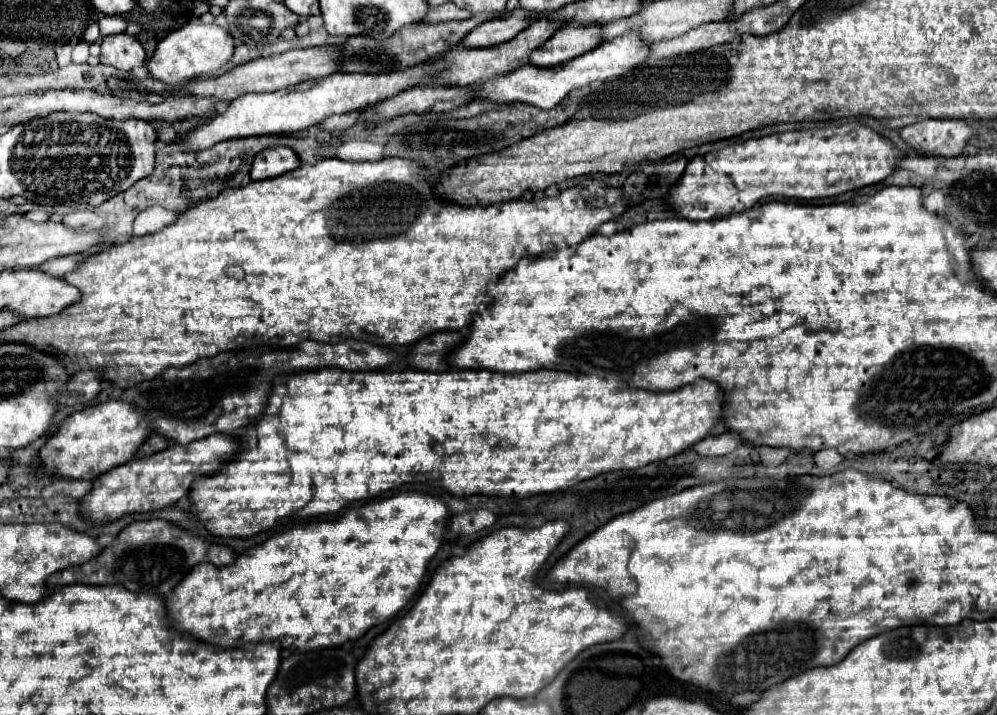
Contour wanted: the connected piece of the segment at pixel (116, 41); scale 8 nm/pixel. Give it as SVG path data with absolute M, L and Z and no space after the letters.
M120 33L103 37L99 61L113 65L121 71L131 71L135 65L145 63L146 53L136 36Z

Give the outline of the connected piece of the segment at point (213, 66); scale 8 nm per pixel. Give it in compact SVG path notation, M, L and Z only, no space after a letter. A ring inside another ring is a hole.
M193 19L187 25L161 37L153 57L147 59L145 67L153 79L171 87L179 87L189 79L215 75L217 69L221 69L231 59L231 55L233 55L233 39L225 29L221 29L215 23L205 25L199 19Z

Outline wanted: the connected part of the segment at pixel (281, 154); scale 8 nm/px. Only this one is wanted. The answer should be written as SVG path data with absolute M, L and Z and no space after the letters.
M269 147L255 155L253 167L251 167L251 179L253 181L271 179L287 171L293 171L299 165L301 161L291 147Z

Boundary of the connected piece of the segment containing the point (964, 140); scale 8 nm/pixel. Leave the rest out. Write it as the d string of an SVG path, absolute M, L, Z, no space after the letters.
M925 119L901 129L901 139L923 157L959 157L977 131L961 119Z

